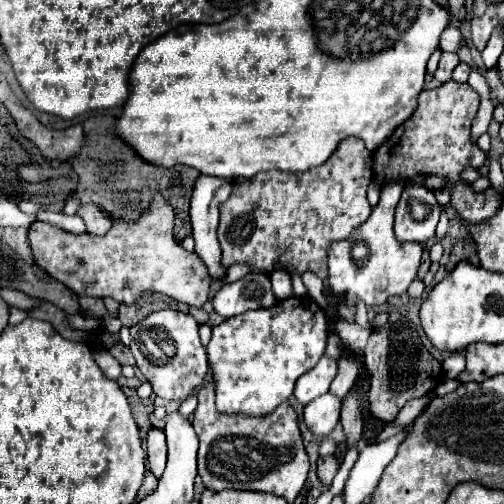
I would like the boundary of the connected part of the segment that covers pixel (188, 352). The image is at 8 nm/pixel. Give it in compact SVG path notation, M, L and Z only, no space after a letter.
M158 310L148 314L140 324L130 328L130 350L136 360L136 366L152 384L154 394L166 400L184 402L194 394L208 372L206 348L198 338L198 322L192 314L180 310Z

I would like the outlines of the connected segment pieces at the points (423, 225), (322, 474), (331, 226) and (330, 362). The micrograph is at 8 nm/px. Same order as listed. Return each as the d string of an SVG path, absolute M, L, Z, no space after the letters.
M406 184L396 206L394 232L400 242L432 240L440 220L440 204L430 188L422 184Z
M334 456L318 458L318 478L324 484L330 484L332 482L332 478L336 476L336 470L338 470L338 460Z
M346 138L338 144L328 164L312 168L312 172L300 172L300 176L288 176L288 172L260 172L252 178L236 178L230 198L220 204L218 242L222 246L222 262L232 266L236 262L250 264L256 272L272 272L278 268L290 268L298 274L312 270L322 280L328 278L328 246L336 240L346 240L358 224L362 224L372 206L366 200L366 188L370 172L366 170L368 150L360 138Z
M322 356L320 362L316 364L316 368L312 368L310 372L306 372L304 376L300 376L300 380L296 382L296 388L294 388L294 396L302 402L302 404L308 404L308 400L314 400L318 398L320 394L328 392L330 388L330 382L334 380L336 376L336 360L330 358L330 356Z

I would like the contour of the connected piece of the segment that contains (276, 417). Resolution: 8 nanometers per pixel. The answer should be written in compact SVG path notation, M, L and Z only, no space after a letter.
M212 380L198 390L198 408L192 414L192 426L200 438L198 474L206 488L258 490L284 496L294 502L306 484L310 460L298 428L296 410L284 402L268 416L228 416L214 404Z

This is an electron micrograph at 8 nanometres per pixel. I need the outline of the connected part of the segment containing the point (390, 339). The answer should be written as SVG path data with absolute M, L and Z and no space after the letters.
M390 310L388 324L376 328L370 334L364 356L366 356L366 372L370 374L370 390L368 390L370 412L384 422L392 422L410 398L428 394L444 378L442 364L424 348L414 322L408 320L400 310Z

